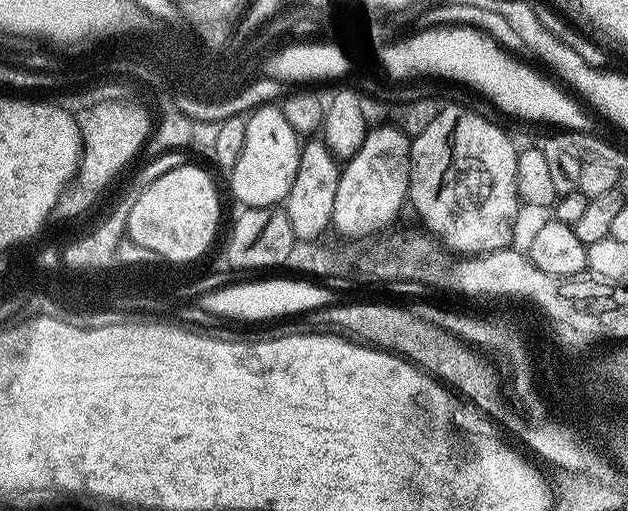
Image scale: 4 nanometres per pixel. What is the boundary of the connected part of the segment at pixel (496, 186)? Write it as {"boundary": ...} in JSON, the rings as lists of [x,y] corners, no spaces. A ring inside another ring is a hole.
{"boundary":[[[443,104],[440,115],[410,142],[409,204],[414,204],[415,211],[427,222],[424,223],[446,243],[447,250],[455,249],[455,254],[473,255],[507,248],[513,242],[510,240],[518,221],[519,152],[519,146],[514,146],[513,139],[496,122],[481,117],[474,109]]]}

